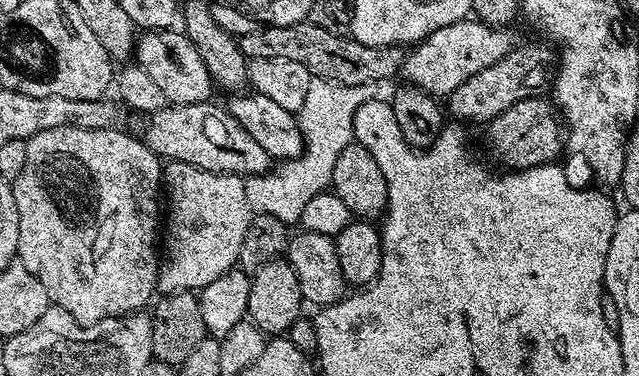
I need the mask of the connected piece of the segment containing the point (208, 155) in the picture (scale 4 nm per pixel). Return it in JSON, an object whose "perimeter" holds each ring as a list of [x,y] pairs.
{"perimeter":[[[210,100],[201,103],[189,103],[188,105],[168,104],[167,108],[150,114],[146,118],[147,126],[141,132],[141,140],[149,147],[149,151],[162,155],[167,161],[180,161],[189,163],[198,169],[204,169],[210,173],[226,175],[226,173],[236,173],[239,179],[255,177],[258,173],[266,173],[272,168],[273,158],[265,151],[265,147],[259,146],[249,131],[233,119],[233,115],[222,104],[211,105]]]}

